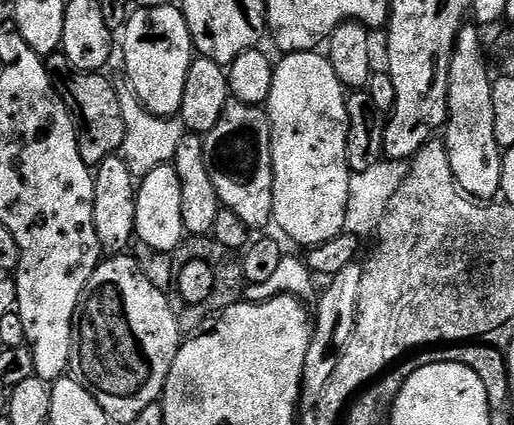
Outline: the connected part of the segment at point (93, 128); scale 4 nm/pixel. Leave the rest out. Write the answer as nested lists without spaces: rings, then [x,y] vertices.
[[[62,53],[46,56],[45,62],[48,71],[57,73],[54,76],[55,87],[75,118],[81,157],[87,162],[88,167],[98,168],[110,155],[122,152],[126,137],[125,120],[121,115],[116,84],[112,81],[110,83],[103,73],[76,71],[68,64],[66,56]]]

